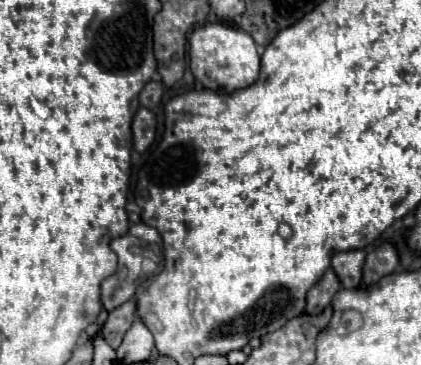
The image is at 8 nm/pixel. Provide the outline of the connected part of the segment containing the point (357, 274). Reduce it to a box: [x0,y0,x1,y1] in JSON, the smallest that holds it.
[331,250,367,288]

